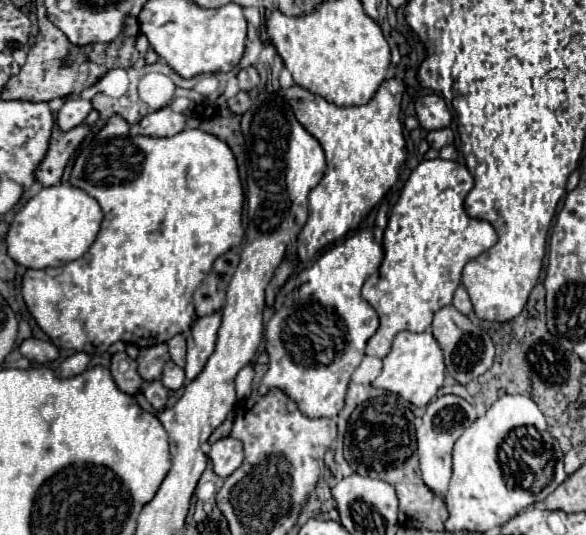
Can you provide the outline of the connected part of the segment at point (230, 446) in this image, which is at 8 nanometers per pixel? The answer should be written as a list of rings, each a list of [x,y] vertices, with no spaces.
[[[226,436],[226,438],[220,438],[212,444],[212,450],[210,450],[210,460],[214,464],[214,472],[220,476],[220,478],[228,478],[234,470],[238,470],[244,462],[244,446],[238,438],[234,436]]]

